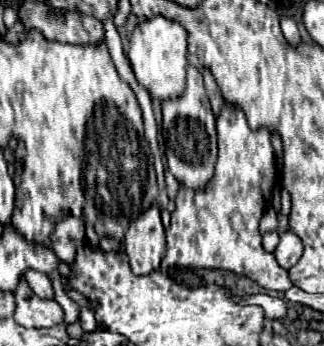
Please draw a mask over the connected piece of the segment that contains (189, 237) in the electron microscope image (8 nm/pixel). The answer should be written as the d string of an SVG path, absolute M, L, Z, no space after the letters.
M225 104L221 108L217 116L217 134L219 158L213 182L201 192L181 186L175 200L177 208L171 214L171 226L165 230L167 252L163 266L221 268L247 276L267 290L285 292L293 286L287 270L277 264L273 254L263 250L259 234L259 218L267 210L277 182L271 134L265 128L253 132L243 110L233 104Z

